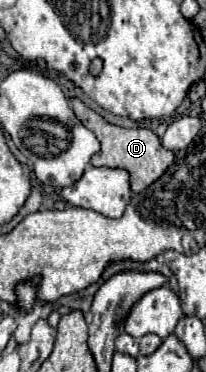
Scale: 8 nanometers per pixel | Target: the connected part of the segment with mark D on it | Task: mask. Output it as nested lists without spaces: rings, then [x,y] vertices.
[[[71,100],[71,108],[75,116],[97,136],[101,142],[101,150],[93,156],[91,164],[93,166],[109,166],[109,168],[125,168],[129,172],[129,182],[131,182],[131,192],[139,194],[145,190],[149,184],[153,184],[167,168],[173,164],[173,152],[165,150],[161,146],[161,140],[155,136],[153,130],[149,128],[119,128],[109,122],[105,122],[97,112],[87,108],[81,100]]]

